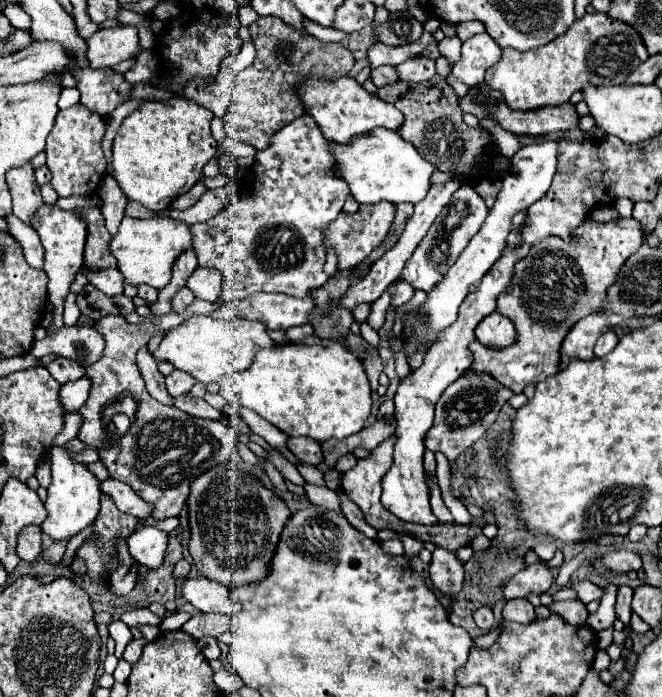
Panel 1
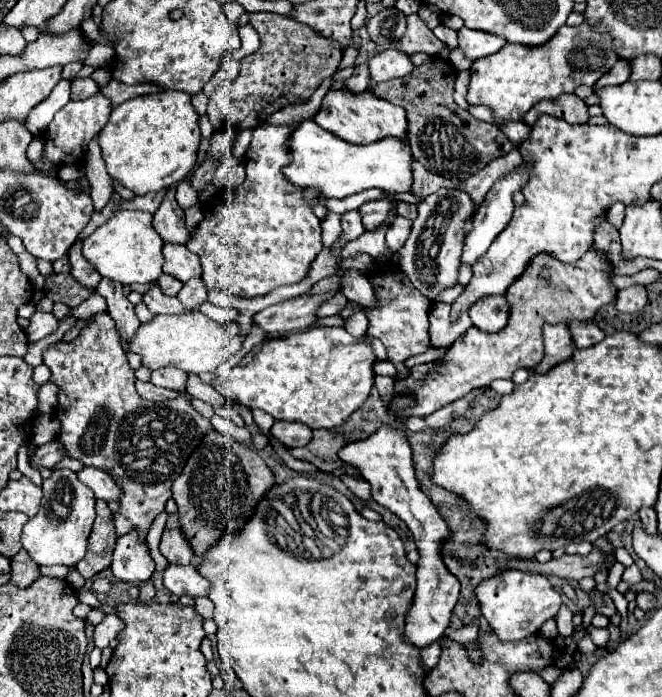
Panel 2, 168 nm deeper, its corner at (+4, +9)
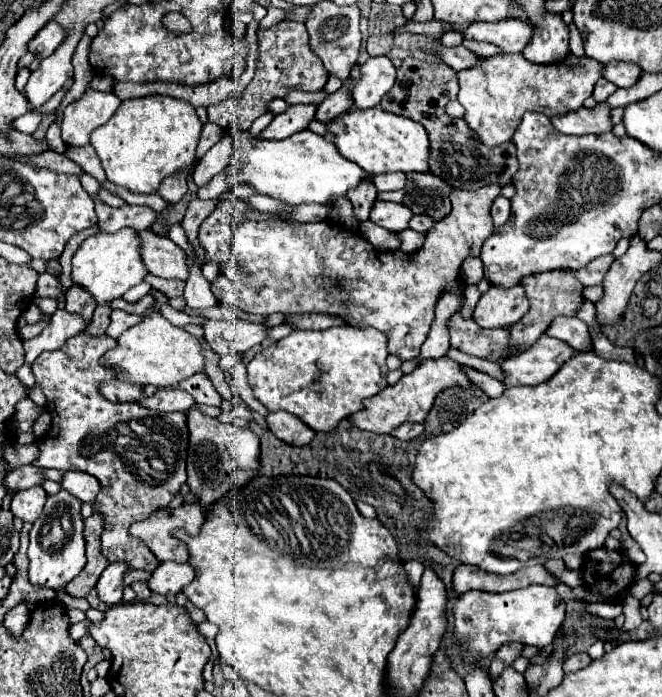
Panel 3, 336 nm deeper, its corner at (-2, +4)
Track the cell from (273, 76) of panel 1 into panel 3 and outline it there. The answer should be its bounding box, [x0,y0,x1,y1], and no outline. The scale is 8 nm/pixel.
[207,21,327,131]

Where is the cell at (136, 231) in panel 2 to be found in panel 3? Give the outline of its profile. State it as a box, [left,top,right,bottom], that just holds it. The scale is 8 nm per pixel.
[71,229,147,305]

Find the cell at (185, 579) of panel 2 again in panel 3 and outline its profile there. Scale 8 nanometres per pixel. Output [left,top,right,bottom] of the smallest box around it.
[147,561,193,595]

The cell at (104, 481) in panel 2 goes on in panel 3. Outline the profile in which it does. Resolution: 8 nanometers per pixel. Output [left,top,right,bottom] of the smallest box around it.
[61,471,99,503]

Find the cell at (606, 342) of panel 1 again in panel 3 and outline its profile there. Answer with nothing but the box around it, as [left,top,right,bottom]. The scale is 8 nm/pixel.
[545,317,591,351]

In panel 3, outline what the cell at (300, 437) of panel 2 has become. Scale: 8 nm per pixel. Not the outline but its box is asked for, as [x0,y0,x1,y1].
[267,411,315,447]

